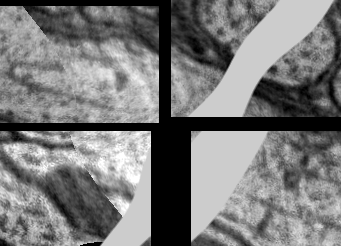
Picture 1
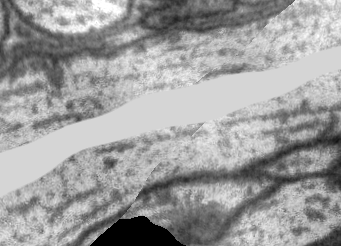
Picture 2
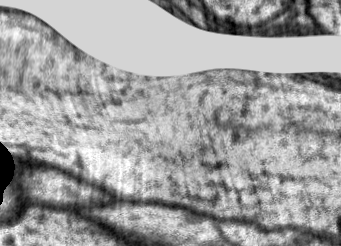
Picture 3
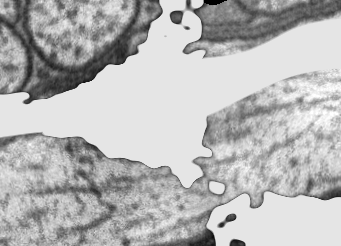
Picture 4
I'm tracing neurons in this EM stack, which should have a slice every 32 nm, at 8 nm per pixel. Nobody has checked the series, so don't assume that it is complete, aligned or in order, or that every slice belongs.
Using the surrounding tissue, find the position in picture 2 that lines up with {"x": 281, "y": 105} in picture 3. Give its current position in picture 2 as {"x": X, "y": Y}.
{"x": 34, "y": 103}

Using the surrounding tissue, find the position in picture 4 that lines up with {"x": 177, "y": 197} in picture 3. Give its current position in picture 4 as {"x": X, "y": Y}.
{"x": 160, "y": 237}

